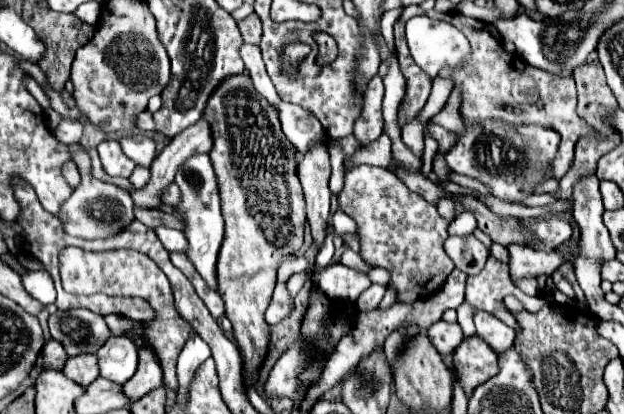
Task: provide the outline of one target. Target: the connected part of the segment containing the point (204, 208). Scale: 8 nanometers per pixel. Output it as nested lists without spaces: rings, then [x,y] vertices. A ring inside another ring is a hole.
[[[206,153],[192,155],[192,159],[186,159],[182,167],[178,167],[178,175],[174,183],[182,191],[182,203],[178,205],[180,219],[186,223],[186,239],[190,243],[188,259],[194,263],[196,271],[202,275],[202,279],[216,289],[216,259],[224,237],[224,219],[220,213],[220,195],[218,195],[218,183],[216,173],[212,169],[210,157]]]

